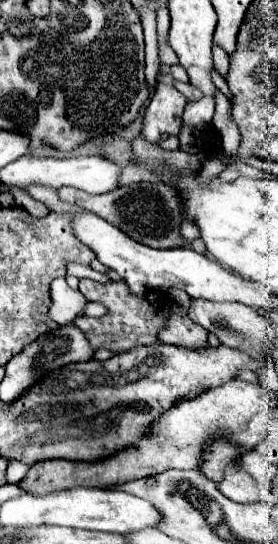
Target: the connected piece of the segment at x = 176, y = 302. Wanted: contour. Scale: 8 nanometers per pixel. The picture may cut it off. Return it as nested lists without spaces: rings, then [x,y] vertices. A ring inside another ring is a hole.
[[[169,288],[169,298],[173,302],[173,314],[169,320],[169,328],[159,332],[159,340],[163,344],[181,346],[189,350],[199,350],[207,346],[207,330],[203,326],[197,326],[191,318],[187,318],[189,310],[189,294],[177,288]]]

